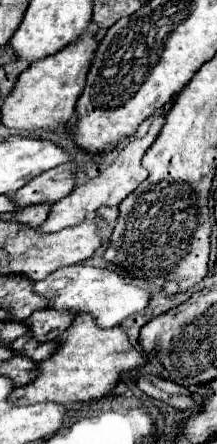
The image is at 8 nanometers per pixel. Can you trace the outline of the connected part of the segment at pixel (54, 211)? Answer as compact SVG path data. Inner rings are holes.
M158 110L156 114L152 114L150 120L152 120L152 126L150 126L148 134L146 134L144 138L138 138L138 140L128 142L128 144L124 146L124 150L120 152L118 160L116 160L110 168L102 170L100 176L92 178L92 180L86 182L84 186L74 188L72 194L68 194L68 196L62 198L60 202L52 204L46 222L44 222L42 226L38 226L38 230L40 230L42 234L46 234L46 232L58 232L58 230L62 230L62 228L66 228L66 226L76 226L76 222L82 222L88 214L96 212L100 206L118 206L132 190L136 190L136 186L138 186L140 182L144 182L144 180L148 178L148 172L142 168L142 156L144 156L146 150L152 146L152 142L156 140L156 136L158 136L158 132L160 132L160 128L162 128L162 124L164 124L164 114L162 114L162 110Z

